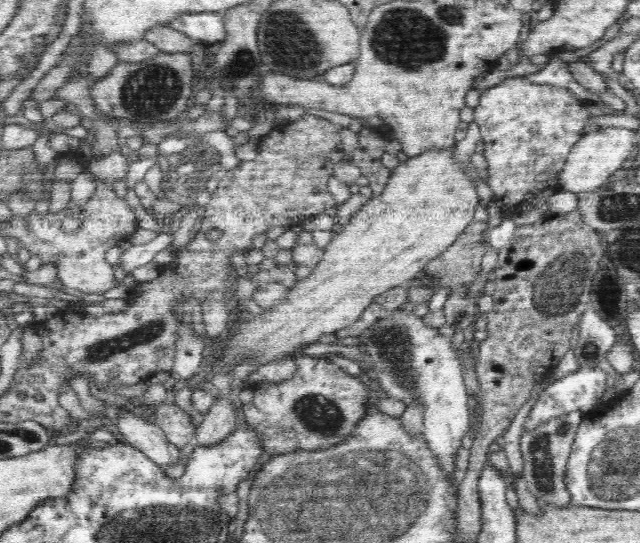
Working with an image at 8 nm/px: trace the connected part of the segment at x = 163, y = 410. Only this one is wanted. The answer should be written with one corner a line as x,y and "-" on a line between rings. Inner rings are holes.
171,403
159,404
154,408
150,422
161,428
169,442
180,449
195,441
196,428
193,418
180,406

